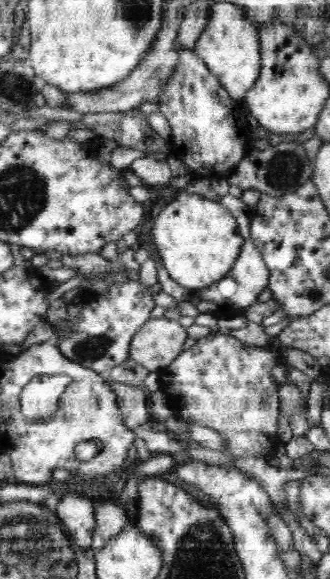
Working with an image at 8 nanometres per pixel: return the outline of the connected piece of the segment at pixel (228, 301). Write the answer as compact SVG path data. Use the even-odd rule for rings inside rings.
M252 239L243 241L242 250L236 261L232 264L230 271L208 287L195 290L190 302L196 306L202 314L216 314L220 308L239 309L242 311L254 303L258 303L258 295L266 289L269 280L269 269L263 260L260 250L256 249Z

